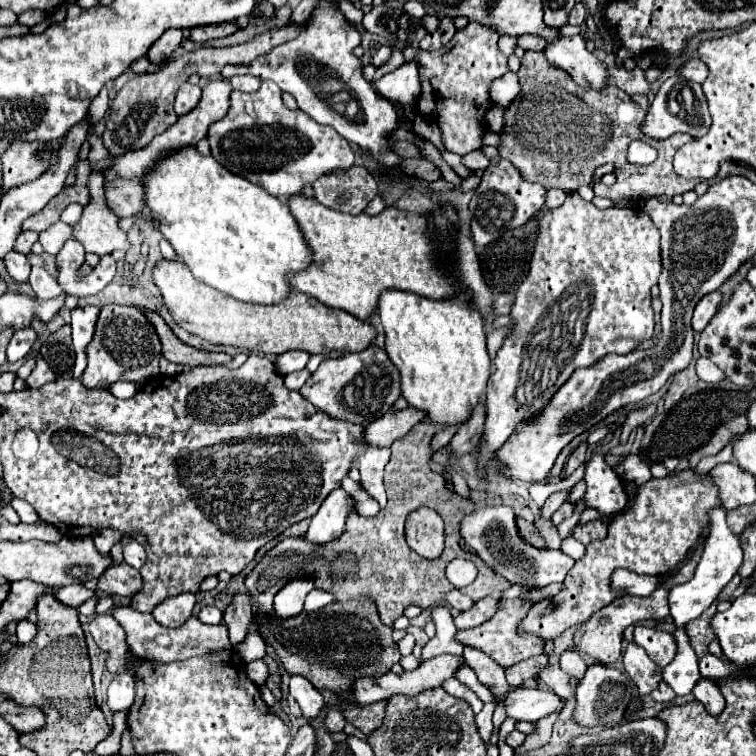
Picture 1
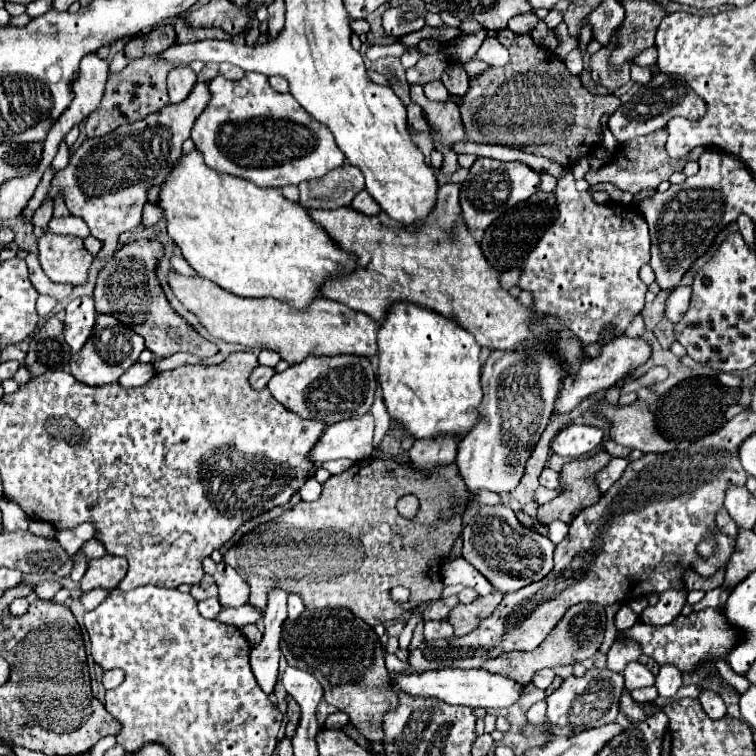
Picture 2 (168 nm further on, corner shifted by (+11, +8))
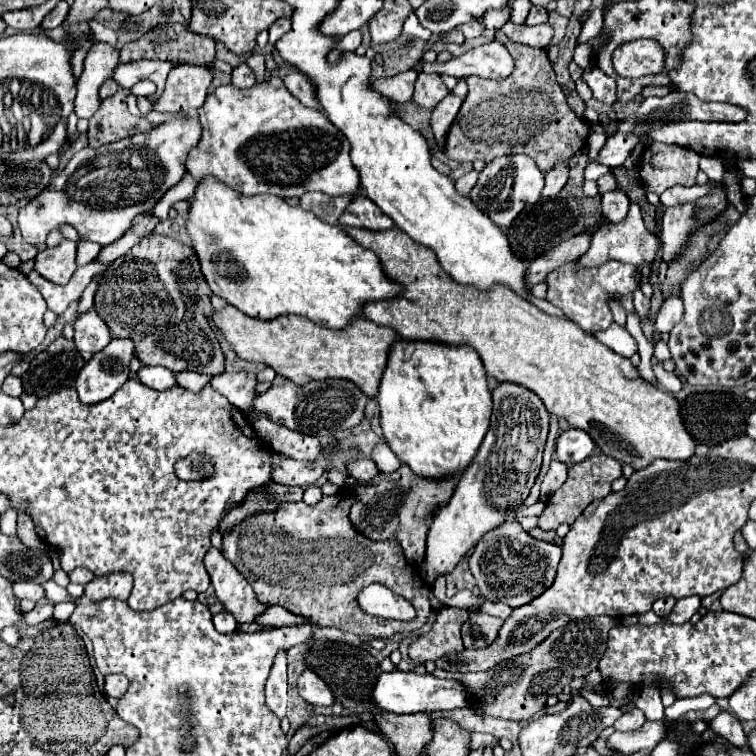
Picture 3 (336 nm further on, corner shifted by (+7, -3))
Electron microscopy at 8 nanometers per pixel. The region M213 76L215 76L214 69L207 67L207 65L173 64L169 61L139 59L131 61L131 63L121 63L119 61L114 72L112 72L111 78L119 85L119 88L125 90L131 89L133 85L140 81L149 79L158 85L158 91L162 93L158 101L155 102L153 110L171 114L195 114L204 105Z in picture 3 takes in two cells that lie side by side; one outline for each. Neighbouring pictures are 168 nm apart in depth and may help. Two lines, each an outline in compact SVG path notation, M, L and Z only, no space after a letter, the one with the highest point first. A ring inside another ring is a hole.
M139 59L131 61L131 63L118 62L114 72L112 72L112 80L114 80L119 88L129 90L133 85L140 81L149 79L158 85L158 91L164 92L165 81L168 72L174 67L169 61L145 60Z
M174 64L168 72L164 92L155 102L153 110L171 114L195 114L204 105L209 87L215 76L207 65Z

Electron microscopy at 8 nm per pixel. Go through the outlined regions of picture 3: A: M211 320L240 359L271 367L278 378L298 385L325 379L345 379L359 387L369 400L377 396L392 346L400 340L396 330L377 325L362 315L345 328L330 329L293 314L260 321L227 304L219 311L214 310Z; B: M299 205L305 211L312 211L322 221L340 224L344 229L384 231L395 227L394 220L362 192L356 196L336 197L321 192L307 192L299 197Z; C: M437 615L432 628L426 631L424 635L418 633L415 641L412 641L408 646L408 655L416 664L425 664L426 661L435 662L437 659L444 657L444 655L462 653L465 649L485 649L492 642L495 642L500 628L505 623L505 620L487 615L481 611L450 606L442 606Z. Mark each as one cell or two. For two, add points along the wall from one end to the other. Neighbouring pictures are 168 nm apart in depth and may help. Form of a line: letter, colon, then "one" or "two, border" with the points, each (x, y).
A: one
B: two, border (353, 196), (339, 215), (337, 223)
C: two, border (472, 611), (460, 628), (460, 636), (465, 648)

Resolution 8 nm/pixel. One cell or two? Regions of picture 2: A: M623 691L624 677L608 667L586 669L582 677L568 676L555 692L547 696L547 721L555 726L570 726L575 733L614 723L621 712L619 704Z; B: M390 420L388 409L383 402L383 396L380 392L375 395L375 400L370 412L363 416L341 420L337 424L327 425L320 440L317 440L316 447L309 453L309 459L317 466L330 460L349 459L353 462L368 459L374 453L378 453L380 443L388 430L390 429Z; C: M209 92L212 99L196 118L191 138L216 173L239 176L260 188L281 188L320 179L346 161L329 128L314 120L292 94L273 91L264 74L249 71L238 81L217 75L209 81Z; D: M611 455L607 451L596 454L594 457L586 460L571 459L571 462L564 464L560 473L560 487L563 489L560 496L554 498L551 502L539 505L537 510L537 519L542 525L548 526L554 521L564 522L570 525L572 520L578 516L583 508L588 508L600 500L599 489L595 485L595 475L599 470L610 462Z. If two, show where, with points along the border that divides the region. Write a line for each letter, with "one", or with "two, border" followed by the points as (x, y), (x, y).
A: one
B: two, border (370, 411), (374, 422), (372, 435), (372, 450), (374, 452)
C: one
D: one

